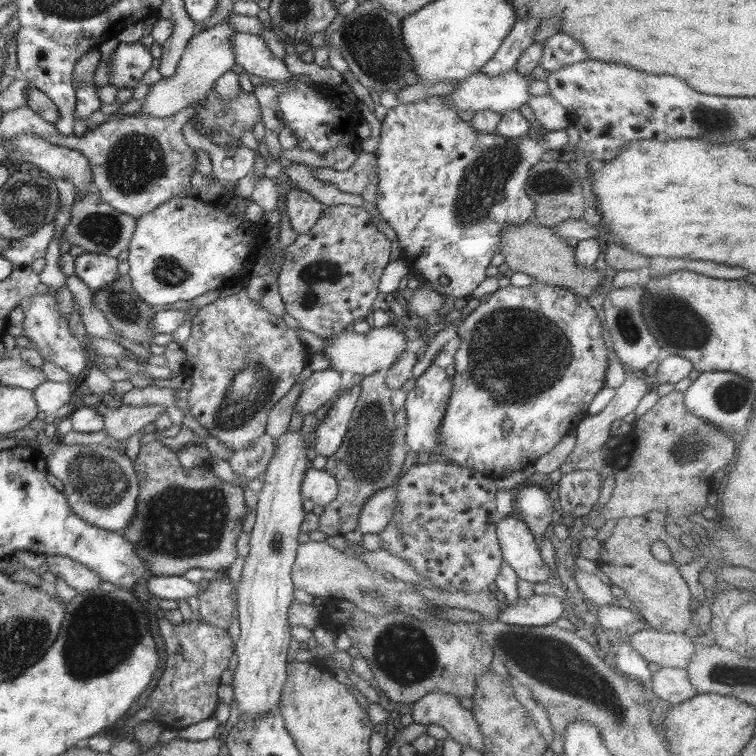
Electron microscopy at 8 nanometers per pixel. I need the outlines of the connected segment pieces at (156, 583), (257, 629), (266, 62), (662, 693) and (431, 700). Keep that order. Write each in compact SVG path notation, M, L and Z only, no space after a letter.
M161 575L148 576L145 582L147 592L155 599L165 598L165 600L178 601L197 596L204 588L198 588L196 583L187 581L183 575Z
M300 429L279 435L275 445L276 451L268 462L263 474L265 480L261 490L256 493L256 519L248 532L249 551L244 560L240 581L235 586L236 611L240 628L239 639L236 642L237 668L232 674L233 701L237 701L240 717L256 719L259 715L269 712L277 706L280 690L286 677L286 656L293 650L293 640L289 636L290 626L287 622L287 609L294 599L294 586L291 580L291 569L300 543L297 534L304 519L301 507L300 484L304 472L309 466L310 450L306 436L301 436Z
M238 33L230 38L231 52L235 64L245 73L254 75L267 84L268 80L288 82L293 77L287 72L283 60L274 57L260 35Z
M661 667L650 676L648 682L655 696L668 702L669 706L679 704L696 695L688 681L685 668Z
M431 691L424 694L418 701L411 704L411 716L413 722L417 724L436 724L447 731L449 737L455 740L461 747L475 748L483 751L483 738L478 724L472 717L472 712L459 706L458 698L445 694L444 692Z

